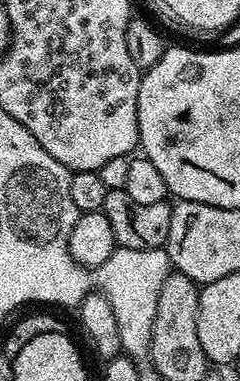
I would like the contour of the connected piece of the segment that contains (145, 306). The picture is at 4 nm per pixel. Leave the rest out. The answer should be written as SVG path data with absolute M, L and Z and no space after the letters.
M117 247L115 254L106 258L101 268L95 269L94 276L100 283L97 284L99 291L112 303L118 318L121 349L133 358L148 355L150 330L154 330L154 310L158 310L158 294L162 291L162 282L166 282L169 271L168 254L164 248L130 250Z

